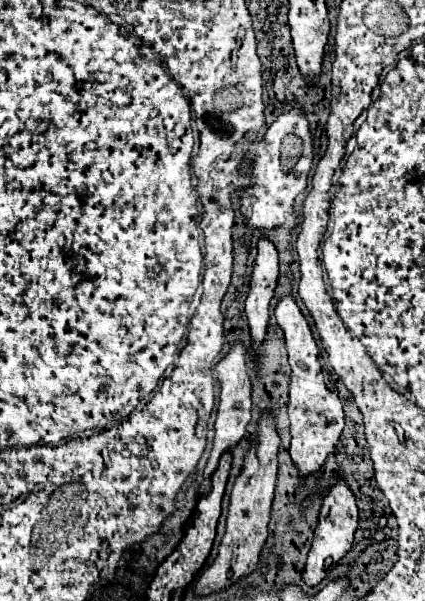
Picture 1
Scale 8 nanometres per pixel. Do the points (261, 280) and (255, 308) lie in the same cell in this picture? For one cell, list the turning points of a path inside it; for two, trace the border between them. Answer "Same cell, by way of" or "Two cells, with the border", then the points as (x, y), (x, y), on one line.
Same cell, by way of (252, 304)

